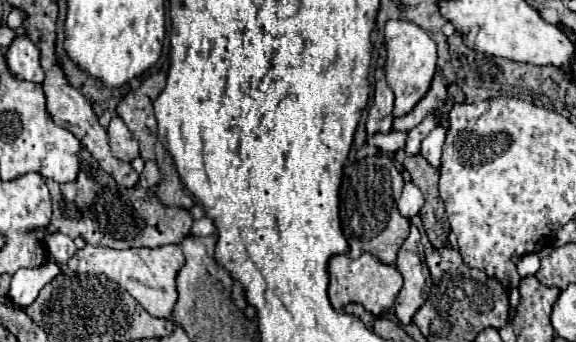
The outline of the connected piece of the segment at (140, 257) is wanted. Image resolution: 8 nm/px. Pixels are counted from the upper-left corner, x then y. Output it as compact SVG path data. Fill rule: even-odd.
M86 244L76 256L68 262L74 272L88 274L104 274L110 280L116 280L150 316L154 318L170 318L172 308L178 300L176 294L176 274L184 266L184 254L180 246L162 246L162 248L128 248L128 250L112 250L102 246Z

